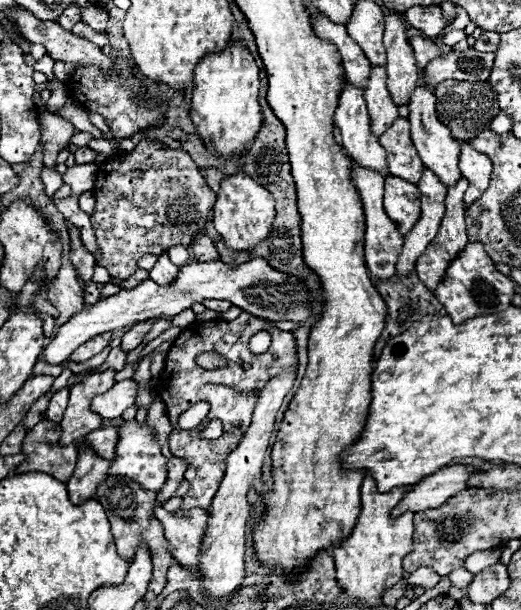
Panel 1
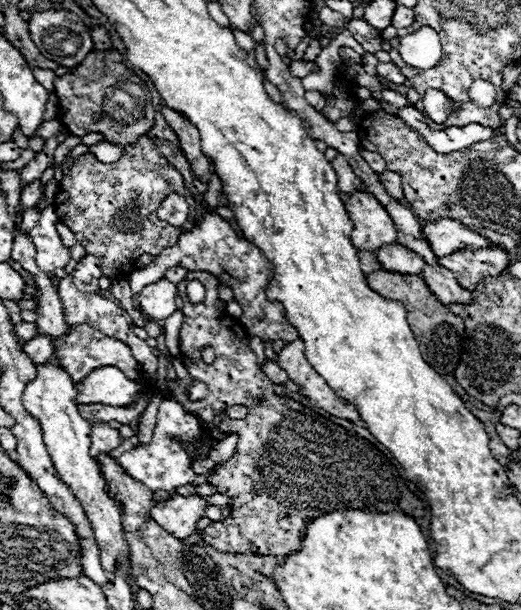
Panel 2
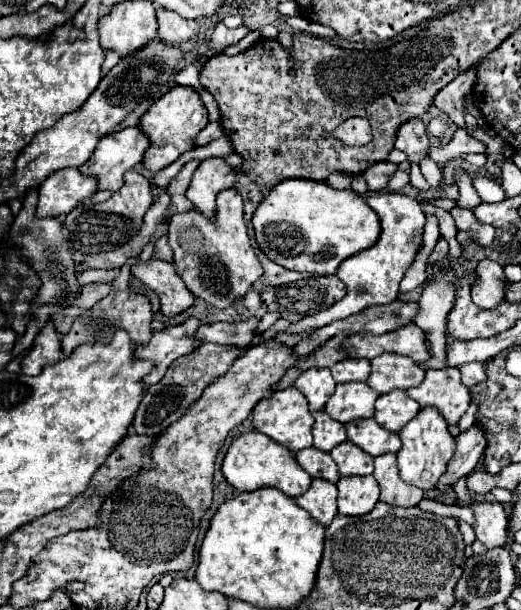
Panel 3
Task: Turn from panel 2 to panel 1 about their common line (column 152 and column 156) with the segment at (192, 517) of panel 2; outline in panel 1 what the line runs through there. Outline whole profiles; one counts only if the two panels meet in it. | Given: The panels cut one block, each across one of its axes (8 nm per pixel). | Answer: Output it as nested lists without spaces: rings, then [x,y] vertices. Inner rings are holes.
[[[162,506],[154,508],[154,518],[162,522],[170,554],[188,570],[198,570],[198,552],[202,532],[208,520],[206,510],[190,508],[168,512]]]

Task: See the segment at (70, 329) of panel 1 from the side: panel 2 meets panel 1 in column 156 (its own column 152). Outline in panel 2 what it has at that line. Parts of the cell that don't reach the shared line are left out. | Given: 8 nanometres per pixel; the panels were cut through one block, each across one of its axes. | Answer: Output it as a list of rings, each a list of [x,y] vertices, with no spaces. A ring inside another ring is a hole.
[[[162,278],[156,284],[146,286],[140,296],[140,308],[152,318],[152,320],[166,320],[170,314],[176,312],[176,284]]]

